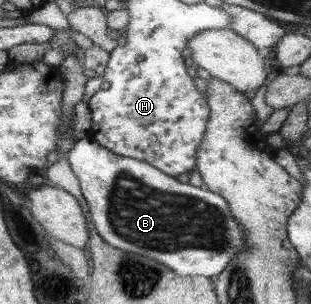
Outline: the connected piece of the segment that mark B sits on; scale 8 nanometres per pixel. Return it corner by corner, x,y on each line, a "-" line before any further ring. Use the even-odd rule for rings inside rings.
87,138
79,139
75,141
70,152
67,152
67,159
70,165
70,169
76,178
80,192
82,193
83,199
87,204
87,208
90,212
89,219
93,226
93,231
106,242
112,248
118,248
124,252
136,253
148,258
152,258
156,262
163,264
166,268
169,268
174,274
178,276
204,276
210,278
210,276
218,276
224,269
225,266
232,260
239,252
243,252
246,249
244,244
244,234
242,234
243,228
238,226
235,218
230,215
228,210
228,203
226,203
222,196
209,192
202,186
196,188
196,186
190,186
186,184
180,184
176,182
174,178
162,174
156,168
142,162
141,160
134,160
133,158
126,158
125,156
118,156
113,152
110,152
107,148
96,144
94,141
90,141

